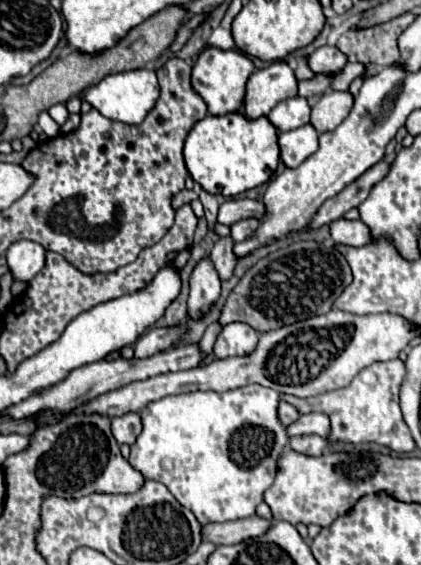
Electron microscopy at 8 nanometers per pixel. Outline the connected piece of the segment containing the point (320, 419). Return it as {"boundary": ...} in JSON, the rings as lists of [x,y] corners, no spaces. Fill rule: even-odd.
{"boundary":[[[305,414],[299,416],[291,426],[287,426],[287,436],[307,436],[317,434],[321,438],[329,436],[329,418],[325,414]]]}

